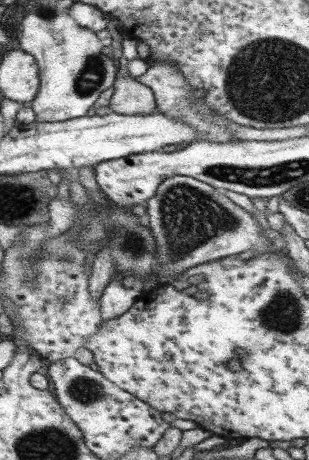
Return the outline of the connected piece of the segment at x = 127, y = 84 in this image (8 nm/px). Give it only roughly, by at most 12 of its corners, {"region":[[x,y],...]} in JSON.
{"region":[[122,57],[111,112],[155,114],[156,93]]}

